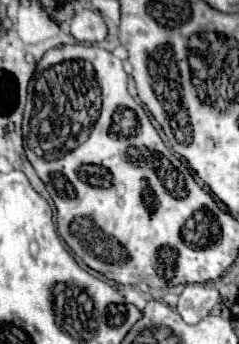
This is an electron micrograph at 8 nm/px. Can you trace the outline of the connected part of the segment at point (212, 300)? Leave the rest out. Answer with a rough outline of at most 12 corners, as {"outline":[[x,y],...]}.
{"outline":[[189,284],[179,294],[177,312],[197,324],[213,310],[219,290]]}

